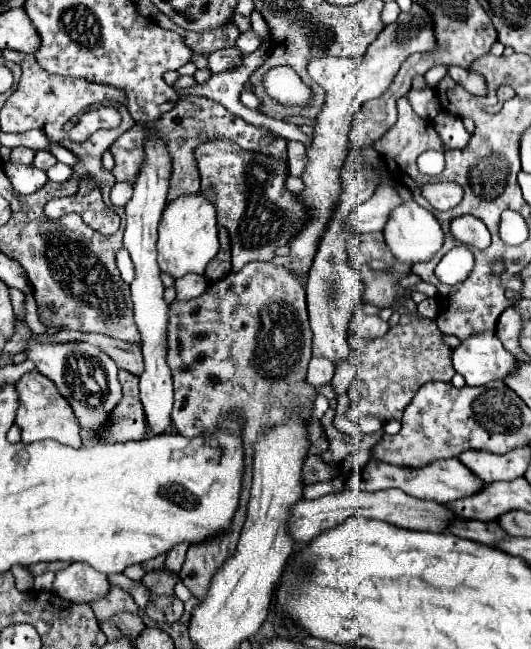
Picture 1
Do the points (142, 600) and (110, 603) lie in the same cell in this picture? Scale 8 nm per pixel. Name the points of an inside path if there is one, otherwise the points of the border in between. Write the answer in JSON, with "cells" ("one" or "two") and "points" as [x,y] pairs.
{"cells":"two","points":[[110,584],[115,584],[115,586],[120,586],[128,591],[134,598],[140,612]]}

